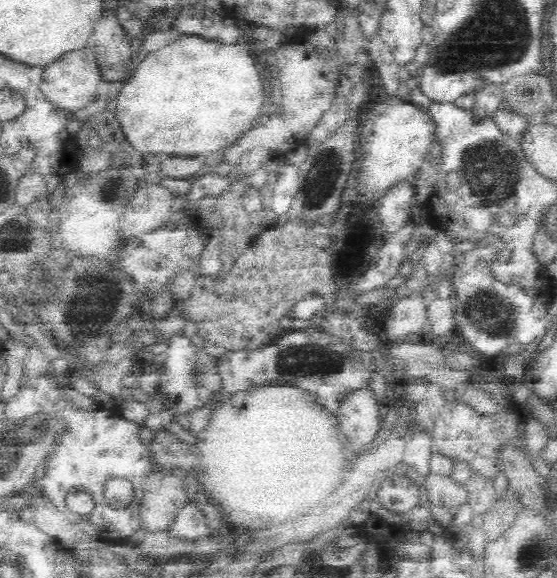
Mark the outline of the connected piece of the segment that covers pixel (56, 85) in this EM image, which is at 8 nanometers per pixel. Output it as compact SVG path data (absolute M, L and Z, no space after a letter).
M81 48L81 50L65 53L61 60L49 64L43 70L40 89L47 97L47 100L51 101L57 108L75 114L79 109L85 108L98 99L98 92L103 84L102 74L95 54L91 50Z

